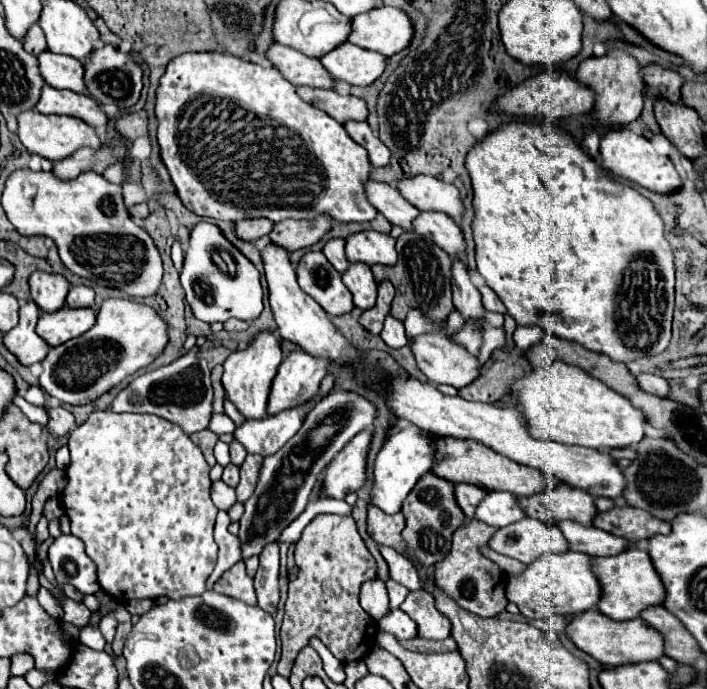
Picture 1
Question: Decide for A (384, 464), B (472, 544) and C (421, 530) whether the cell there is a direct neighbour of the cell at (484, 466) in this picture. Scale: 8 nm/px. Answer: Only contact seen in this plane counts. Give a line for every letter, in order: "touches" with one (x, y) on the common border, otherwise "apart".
A: touches (433, 454)
B: apart
C: touches (441, 477)

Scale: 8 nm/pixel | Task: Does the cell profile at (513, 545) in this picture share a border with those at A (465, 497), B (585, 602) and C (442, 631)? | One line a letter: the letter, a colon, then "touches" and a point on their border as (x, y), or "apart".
A: apart
B: touches (544, 554)
C: apart

